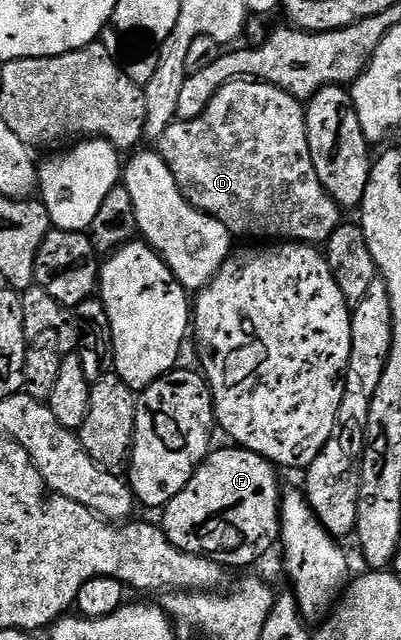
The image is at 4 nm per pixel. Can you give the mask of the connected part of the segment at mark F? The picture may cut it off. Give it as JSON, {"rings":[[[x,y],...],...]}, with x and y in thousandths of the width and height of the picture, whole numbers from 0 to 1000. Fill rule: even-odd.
{"rings":[[[566,697],[551,705],[521,705],[499,722],[499,731],[474,745],[464,764],[454,764],[444,777],[434,777],[404,794],[404,828],[439,856],[476,867],[531,873],[559,889],[618,886],[626,880],[643,878],[678,853],[691,853],[703,778],[703,759],[698,761],[698,748],[688,744],[693,736],[671,717],[656,717],[643,708],[616,705],[611,698]]]}

